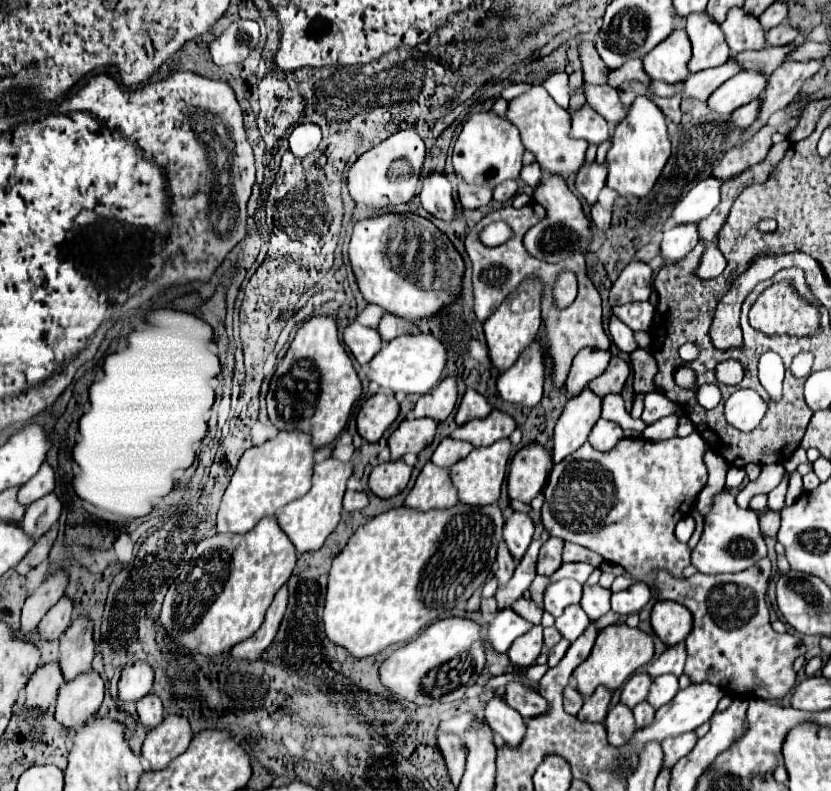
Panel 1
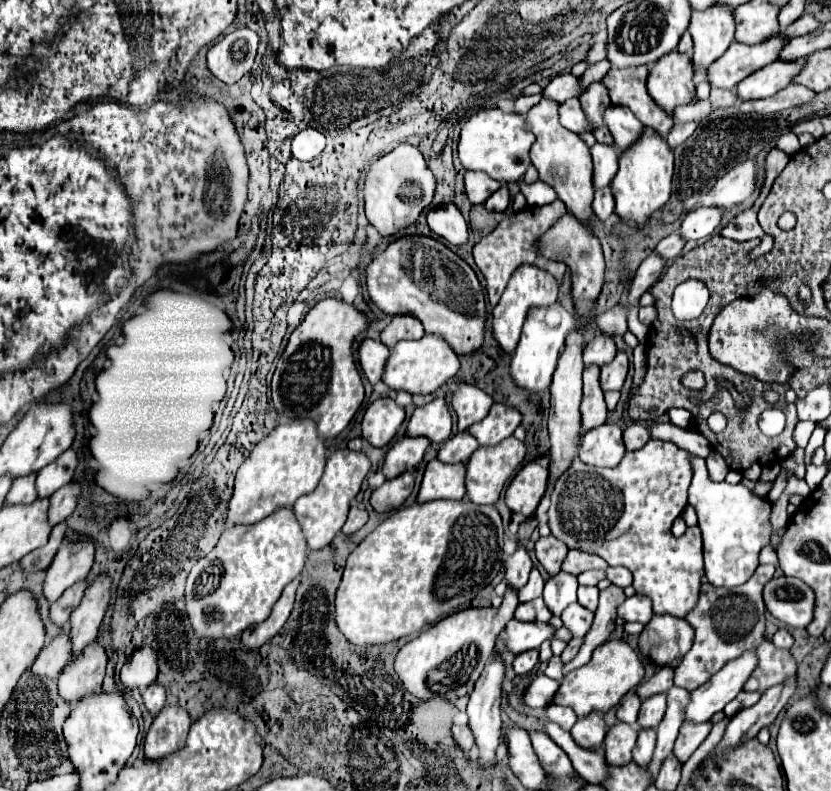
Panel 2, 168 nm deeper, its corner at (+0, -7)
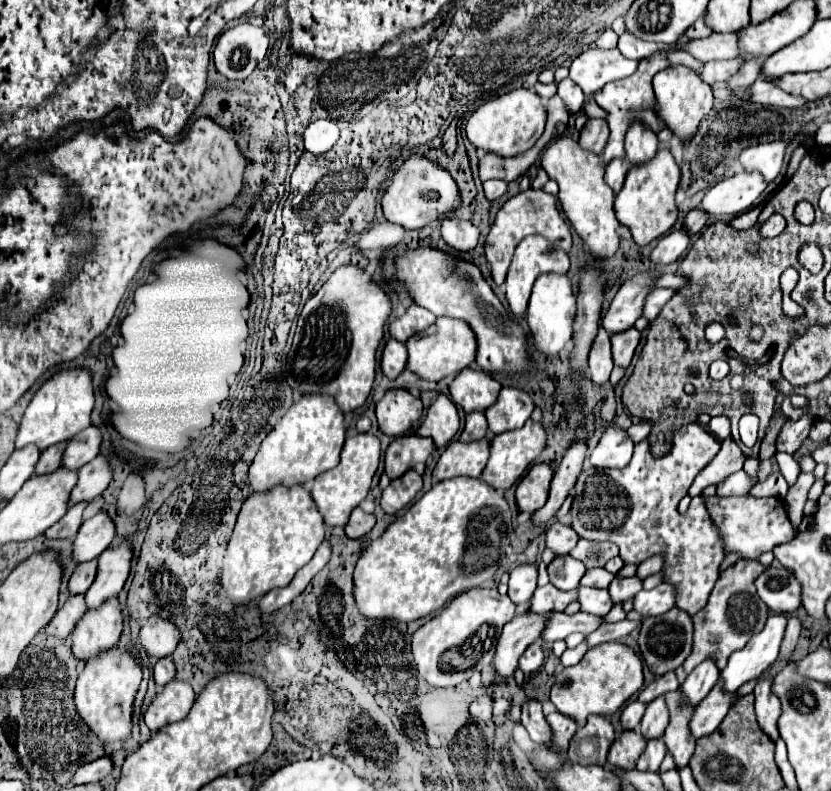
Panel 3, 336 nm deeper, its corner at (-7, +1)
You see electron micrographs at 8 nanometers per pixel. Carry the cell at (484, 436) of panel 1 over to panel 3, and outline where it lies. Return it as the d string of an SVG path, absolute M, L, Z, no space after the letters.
M502 388L496 404L486 410L488 426L494 434L522 428L534 410L532 398L518 388Z

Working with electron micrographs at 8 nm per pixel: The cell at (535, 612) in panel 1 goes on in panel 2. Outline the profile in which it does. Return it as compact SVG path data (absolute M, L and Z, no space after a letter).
M535 598L531 602L519 604L515 610L515 618L521 622L547 622L551 618L551 612L547 610L543 598Z

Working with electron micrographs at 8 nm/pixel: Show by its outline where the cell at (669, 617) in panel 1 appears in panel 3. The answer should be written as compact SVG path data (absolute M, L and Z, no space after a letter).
M672 608L660 616L644 618L644 622L640 626L640 634L638 634L638 648L640 648L640 654L646 662L646 666L656 676L662 676L664 672L670 672L670 670L676 670L678 666L682 666L692 650L692 632L694 632L692 618L688 612L684 612L680 608Z

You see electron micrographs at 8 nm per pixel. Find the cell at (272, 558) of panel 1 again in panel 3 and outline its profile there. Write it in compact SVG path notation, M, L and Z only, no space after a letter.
M302 484L252 492L242 504L220 570L226 598L232 604L248 604L272 588L286 586L294 574L312 560L322 540L324 520L310 496L310 490Z

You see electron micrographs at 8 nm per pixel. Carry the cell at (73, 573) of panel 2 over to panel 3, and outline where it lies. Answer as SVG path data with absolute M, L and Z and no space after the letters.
M100 510L96 516L92 516L80 526L74 538L74 560L80 564L100 556L114 536L116 530L112 518L108 516L106 510Z

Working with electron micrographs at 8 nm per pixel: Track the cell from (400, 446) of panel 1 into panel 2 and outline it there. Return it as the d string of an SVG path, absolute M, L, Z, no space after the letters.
M405 436L401 440L397 440L387 456L385 456L385 464L383 464L383 474L387 478L395 478L399 474L403 474L405 470L417 466L423 460L423 454L429 446L429 440L425 440L423 436Z

